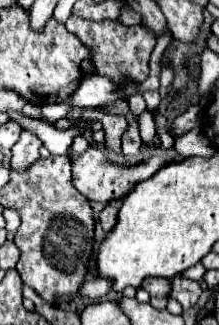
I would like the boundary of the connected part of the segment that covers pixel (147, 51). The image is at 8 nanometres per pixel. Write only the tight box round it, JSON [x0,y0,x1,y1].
[65,17,157,87]

